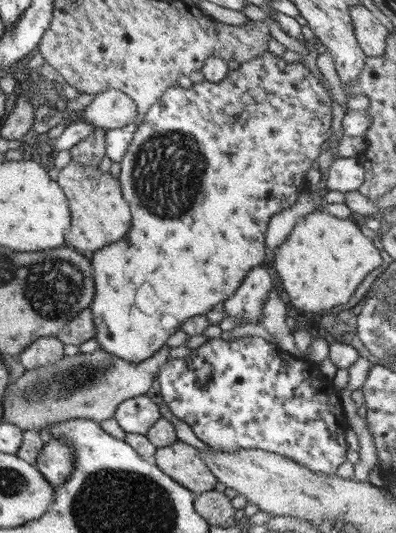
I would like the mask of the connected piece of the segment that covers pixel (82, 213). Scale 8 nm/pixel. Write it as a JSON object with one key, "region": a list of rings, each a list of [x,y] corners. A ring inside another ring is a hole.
{"region":[[[70,161],[59,170],[56,182],[63,190],[70,212],[71,225],[65,233],[67,245],[81,251],[95,251],[121,239],[130,229],[131,215],[127,202],[121,195],[118,179],[109,172],[105,174],[97,170],[97,166],[89,167]]]}

